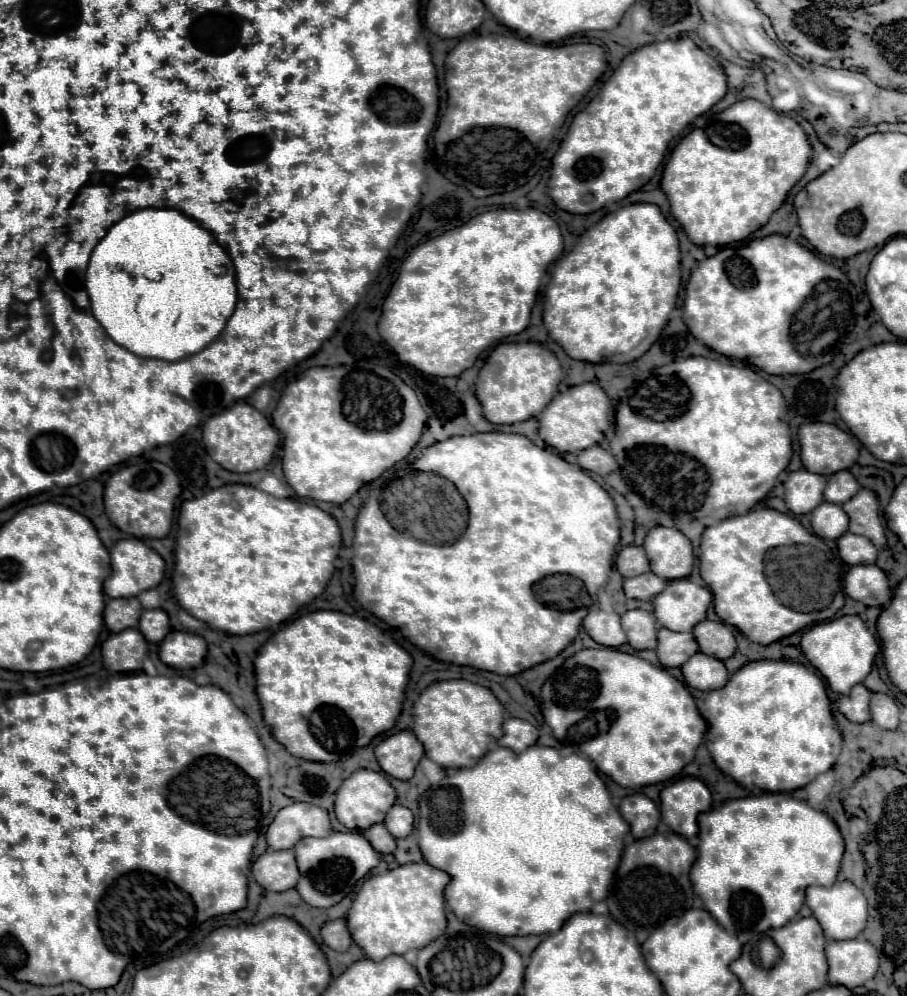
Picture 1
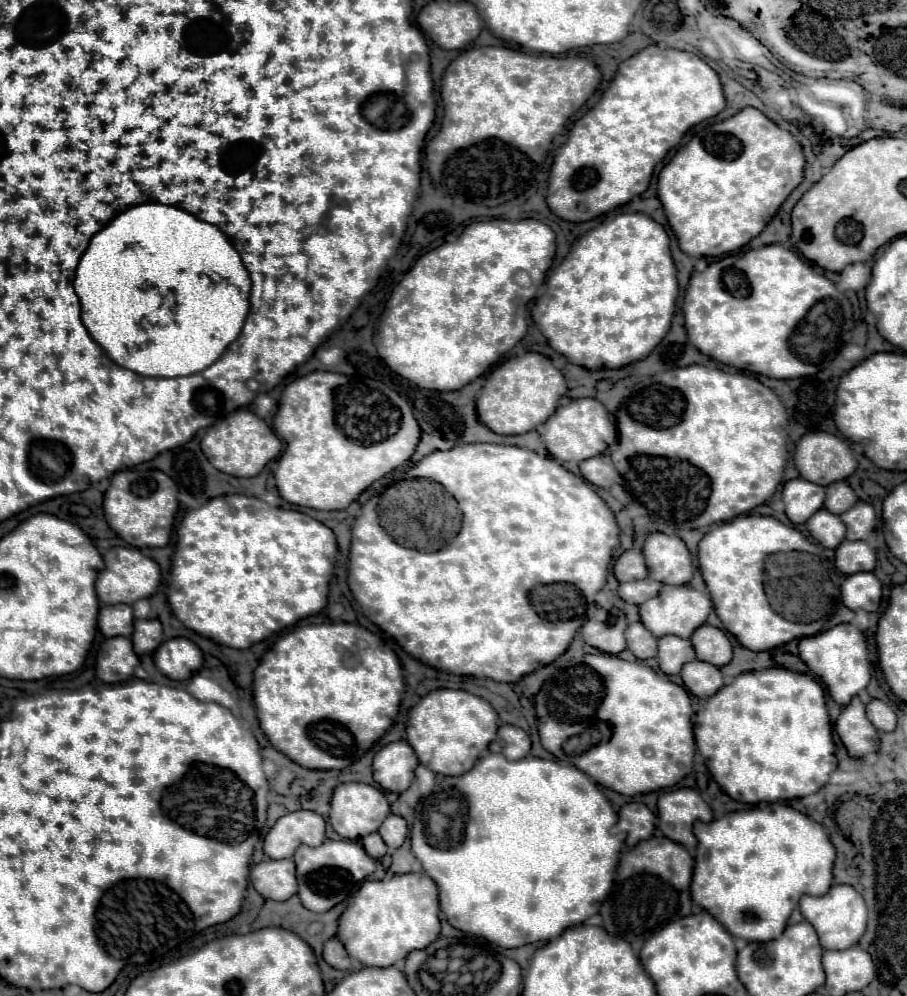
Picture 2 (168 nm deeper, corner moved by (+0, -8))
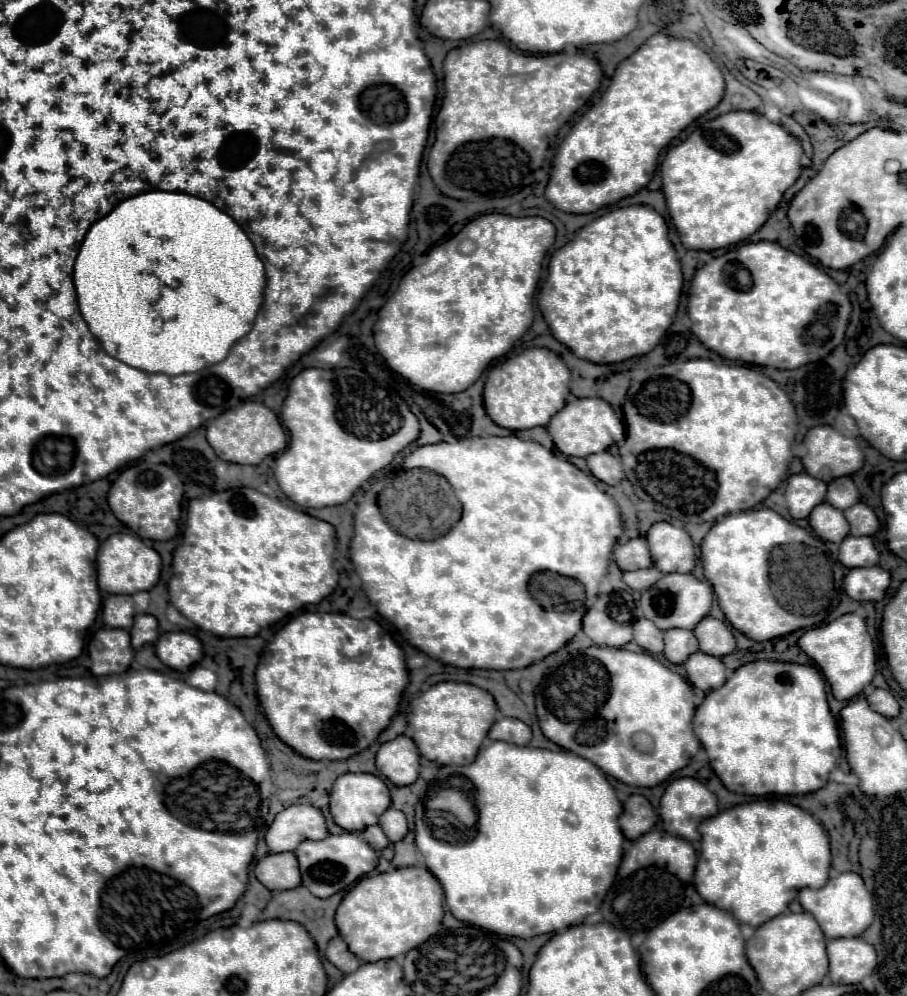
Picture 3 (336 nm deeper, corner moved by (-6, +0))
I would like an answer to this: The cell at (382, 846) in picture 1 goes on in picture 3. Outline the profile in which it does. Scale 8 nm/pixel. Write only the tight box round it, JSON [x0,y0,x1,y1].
[362,826,388,852]

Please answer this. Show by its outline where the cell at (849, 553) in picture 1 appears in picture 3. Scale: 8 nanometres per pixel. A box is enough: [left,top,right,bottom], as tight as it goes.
[838,536,878,568]

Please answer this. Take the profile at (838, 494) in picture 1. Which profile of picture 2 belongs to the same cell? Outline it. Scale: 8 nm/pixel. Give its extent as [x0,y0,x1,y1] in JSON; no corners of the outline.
[824,482,858,514]

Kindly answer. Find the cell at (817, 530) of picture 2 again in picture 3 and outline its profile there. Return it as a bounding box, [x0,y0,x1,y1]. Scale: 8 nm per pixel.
[808,502,850,544]

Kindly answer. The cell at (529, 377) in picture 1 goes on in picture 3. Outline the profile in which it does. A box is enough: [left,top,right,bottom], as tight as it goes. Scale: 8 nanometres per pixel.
[484,348,570,430]

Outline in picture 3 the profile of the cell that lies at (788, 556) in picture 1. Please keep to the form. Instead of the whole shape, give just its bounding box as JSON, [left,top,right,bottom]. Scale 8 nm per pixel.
[702,508,834,642]

